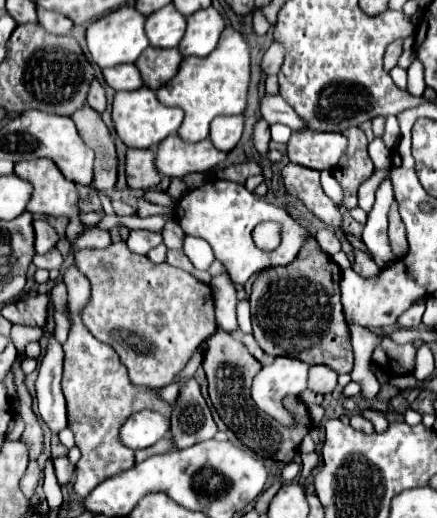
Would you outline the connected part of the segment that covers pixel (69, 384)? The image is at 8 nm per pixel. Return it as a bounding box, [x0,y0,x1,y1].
[62,265,172,497]

